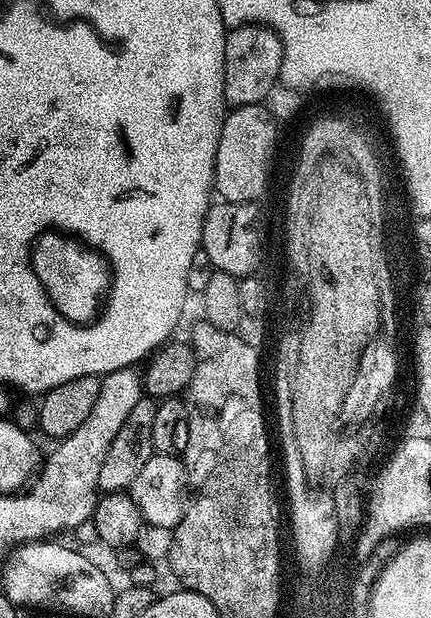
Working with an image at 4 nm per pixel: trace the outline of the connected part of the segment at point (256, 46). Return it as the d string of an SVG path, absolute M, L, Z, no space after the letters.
M268 26L232 27L225 35L223 52L223 92L230 107L256 106L263 103L267 92L278 85L285 46Z

